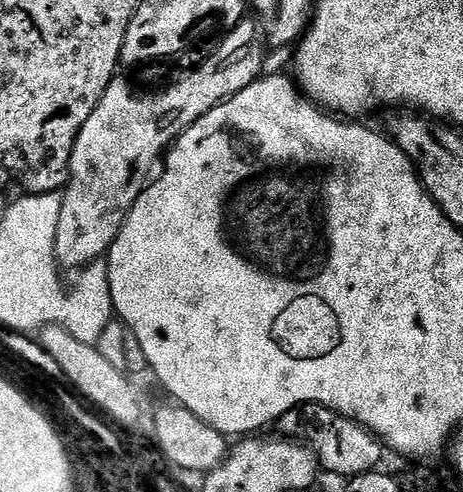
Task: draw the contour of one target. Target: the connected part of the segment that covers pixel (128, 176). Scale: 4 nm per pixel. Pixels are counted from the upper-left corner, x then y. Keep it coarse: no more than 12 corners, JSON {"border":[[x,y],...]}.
{"border":[[242,19],[198,71],[140,95],[113,78],[61,195],[62,268],[98,262],[169,148],[262,78]]}

